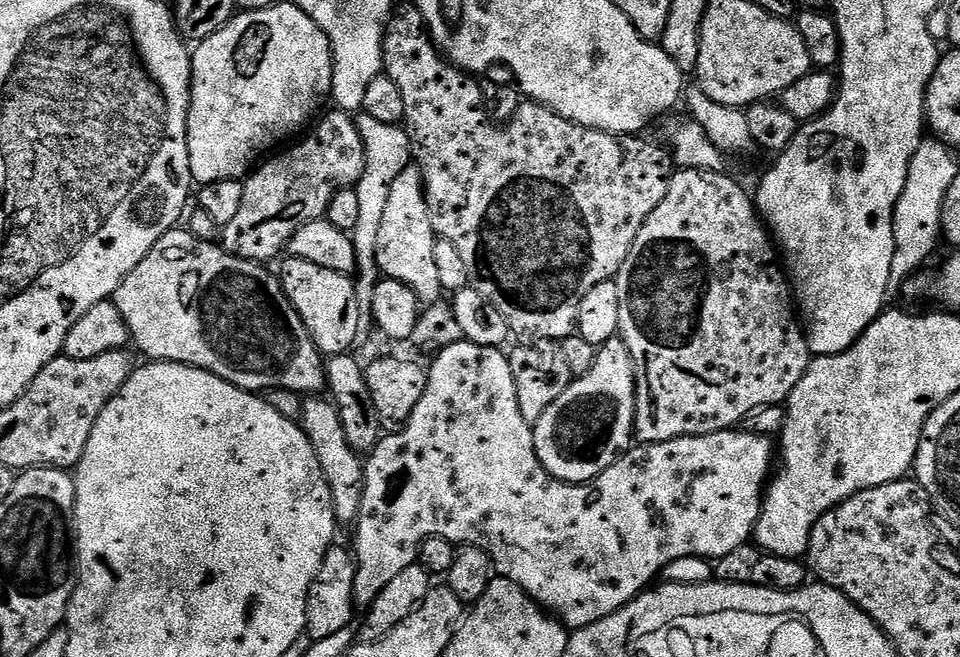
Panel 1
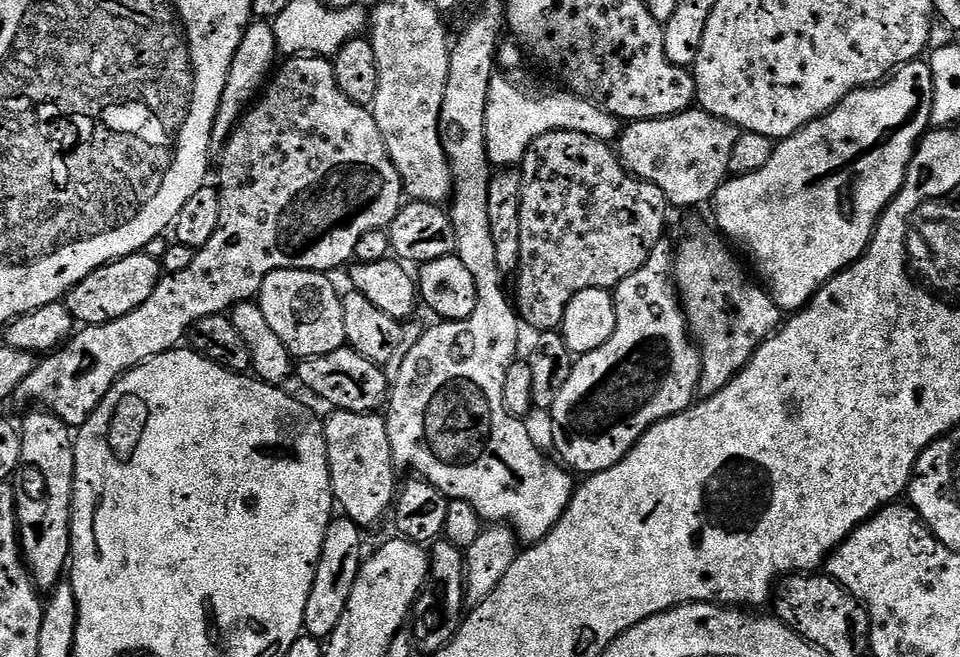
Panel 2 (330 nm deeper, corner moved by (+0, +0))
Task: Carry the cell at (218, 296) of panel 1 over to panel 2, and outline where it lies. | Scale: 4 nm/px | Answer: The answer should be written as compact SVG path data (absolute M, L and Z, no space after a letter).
M142 251L123 256L120 260L94 270L81 284L75 284L66 294L66 303L73 321L84 326L109 324L130 314L130 310L138 310L138 306L150 298L156 283L162 278L159 259L155 255L148 255L147 251Z

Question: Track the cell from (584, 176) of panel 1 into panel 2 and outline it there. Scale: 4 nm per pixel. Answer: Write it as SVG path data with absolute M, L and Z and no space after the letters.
M577 132L542 134L542 138L538 138L533 142L530 150L524 156L522 161L522 179L524 181L522 186L522 210L520 211L522 236L520 238L520 266L514 273L514 279L516 279L514 307L521 321L527 327L529 324L530 327L536 328L535 331L537 333L551 332L559 329L562 318L566 314L566 306L570 306L570 298L574 298L574 294L578 294L582 290L590 290L591 288L615 290L623 280L630 278L630 274L634 274L634 270L638 270L648 261L650 254L656 249L656 245L665 239L664 223L668 220L670 205L667 198L662 194L662 190L658 190L658 186L630 175L621 166L619 155L614 151L611 143L601 142L590 138L586 134L578 134Z

